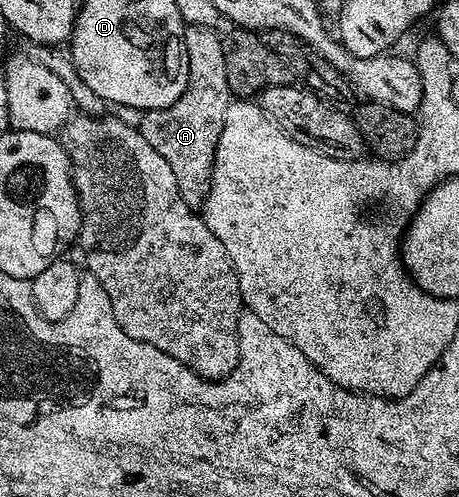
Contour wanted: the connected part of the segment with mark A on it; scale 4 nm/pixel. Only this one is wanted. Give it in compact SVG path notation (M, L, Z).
M191 25L186 28L185 54L189 68L187 87L183 95L175 99L175 103L162 109L148 110L140 126L143 139L147 139L147 143L151 143L151 147L155 147L155 151L159 151L163 159L167 159L167 164L175 174L175 183L179 183L179 195L183 195L183 199L195 211L204 206L205 196L209 193L209 184L213 182L213 160L219 143L219 135L223 131L223 115L227 115L227 107L231 100L229 92L231 75L227 71L227 63L223 63L222 34L216 33L217 31L216 28L207 25Z

